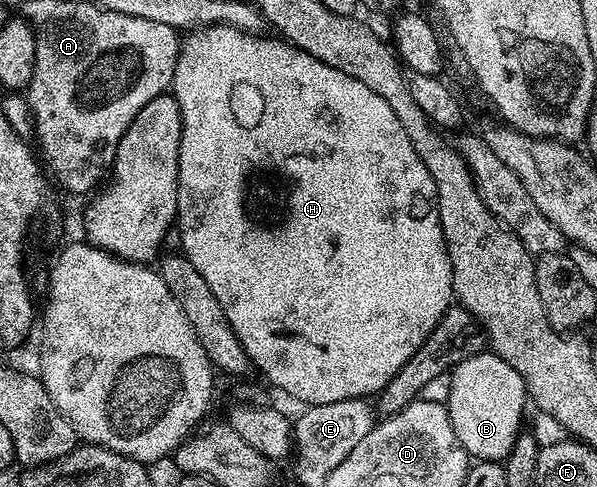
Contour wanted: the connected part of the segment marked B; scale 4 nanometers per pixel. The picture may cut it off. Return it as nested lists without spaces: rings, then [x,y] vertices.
[[[489,351],[472,355],[453,366],[449,377],[450,394],[444,397],[444,404],[450,412],[456,439],[460,439],[471,458],[505,462],[519,433],[524,429],[522,412],[528,406],[524,379],[516,371],[512,371],[512,367],[504,363],[504,359]]]

